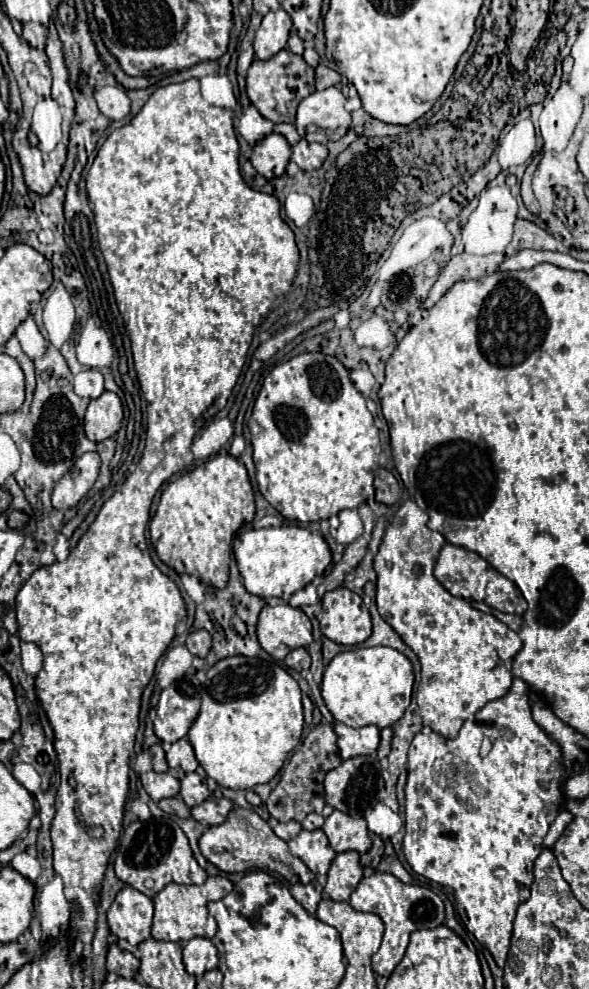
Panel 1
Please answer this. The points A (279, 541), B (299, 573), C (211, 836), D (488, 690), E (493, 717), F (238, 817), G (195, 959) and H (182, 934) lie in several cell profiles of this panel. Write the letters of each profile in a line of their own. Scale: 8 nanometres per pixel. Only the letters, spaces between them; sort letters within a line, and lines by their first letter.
A B
C F
D
E
G
H

